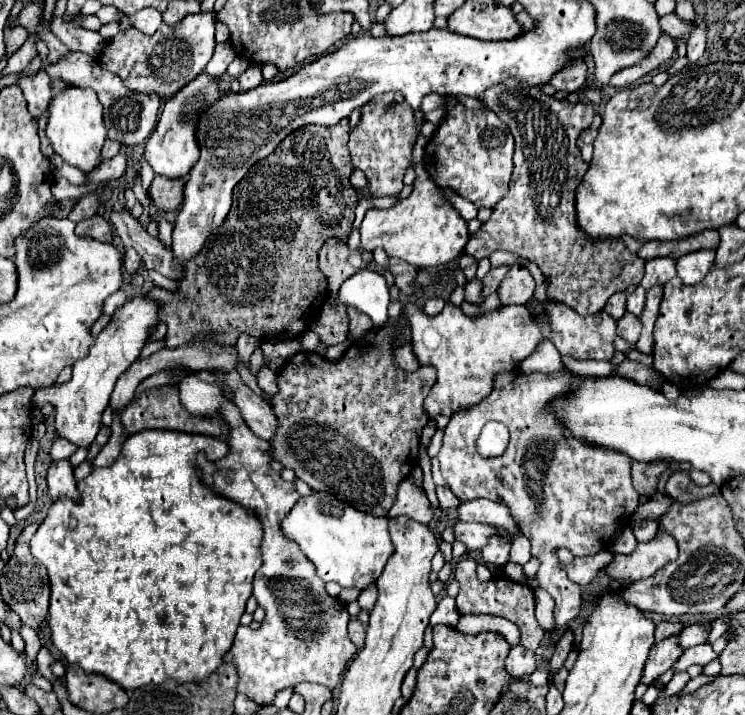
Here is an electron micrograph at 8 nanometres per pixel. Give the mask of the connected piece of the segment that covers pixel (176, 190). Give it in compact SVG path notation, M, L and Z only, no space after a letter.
M156 176L148 188L148 196L160 212L170 212L170 210L176 210L178 204L182 202L184 198L182 188L184 188L182 178L172 180L166 176Z

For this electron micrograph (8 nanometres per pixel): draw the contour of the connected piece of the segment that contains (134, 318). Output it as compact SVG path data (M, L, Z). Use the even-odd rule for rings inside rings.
M138 296L130 298L122 308L118 308L110 320L110 324L96 336L92 350L84 360L78 360L72 366L72 378L62 386L40 388L34 392L36 404L54 404L56 406L56 434L74 442L78 448L89 448L100 428L100 416L110 400L112 388L118 376L138 358L146 338L148 328L158 320L158 306L154 300Z

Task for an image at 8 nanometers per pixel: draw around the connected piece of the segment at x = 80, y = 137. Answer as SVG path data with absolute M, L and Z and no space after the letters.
M70 86L52 96L48 104L48 126L46 126L46 136L52 142L56 154L64 158L70 166L80 168L84 174L90 172L94 166L98 166L98 156L100 148L106 142L106 128L102 122L102 104L92 92L92 88L78 88Z

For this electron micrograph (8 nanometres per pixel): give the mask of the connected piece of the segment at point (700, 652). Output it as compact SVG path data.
M701 644L685 650L680 659L672 666L672 670L675 673L682 672L693 664L704 666L716 659L718 659L718 653L710 645Z

